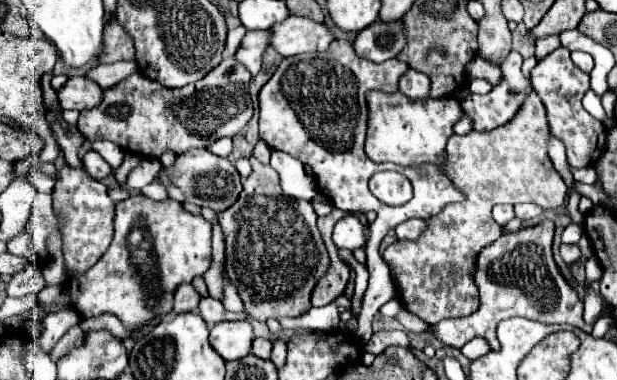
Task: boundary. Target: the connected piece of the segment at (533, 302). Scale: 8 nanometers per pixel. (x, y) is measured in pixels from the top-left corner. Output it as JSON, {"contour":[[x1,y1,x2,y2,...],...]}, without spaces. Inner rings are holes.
{"contour":[[542,220,534,226,522,228,518,232,502,234,494,244,486,246,476,260,476,286,480,290,480,308,474,316,468,318,450,318,438,322,432,328,436,340,446,346,462,348,476,336,488,340,492,350,498,350,496,326,500,320,522,316,542,324,572,324,584,332,592,332,592,326,582,320,582,300,574,288,562,278,560,270,552,258,552,238,554,222]]}

